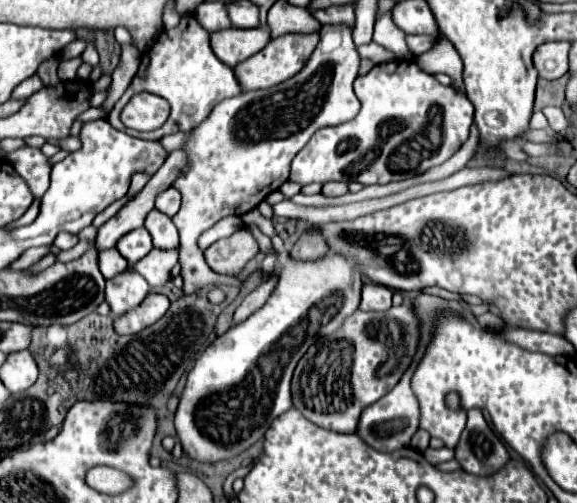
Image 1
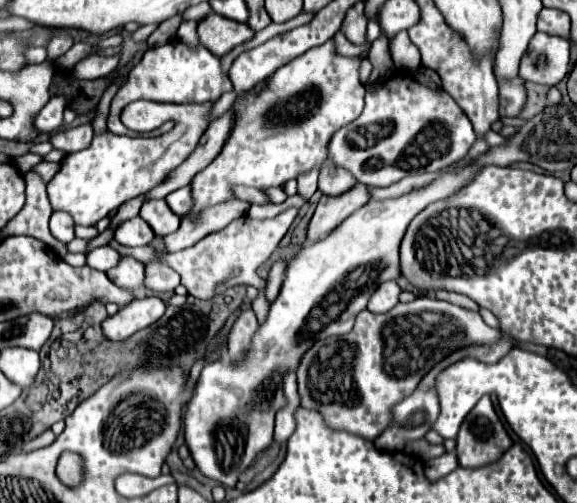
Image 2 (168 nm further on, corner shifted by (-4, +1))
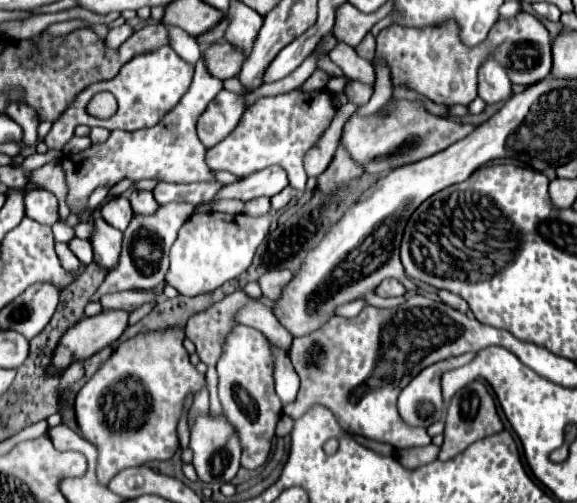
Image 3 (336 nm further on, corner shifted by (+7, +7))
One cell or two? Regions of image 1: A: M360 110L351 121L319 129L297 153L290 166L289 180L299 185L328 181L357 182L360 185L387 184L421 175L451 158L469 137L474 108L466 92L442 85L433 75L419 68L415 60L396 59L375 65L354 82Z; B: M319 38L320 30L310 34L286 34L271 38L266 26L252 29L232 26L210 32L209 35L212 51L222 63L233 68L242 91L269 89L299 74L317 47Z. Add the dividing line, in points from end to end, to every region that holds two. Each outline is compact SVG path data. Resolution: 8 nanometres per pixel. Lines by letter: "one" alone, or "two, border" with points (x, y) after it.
A: one
B: two, border (272, 38), (262, 49), (238, 62), (233, 68)

